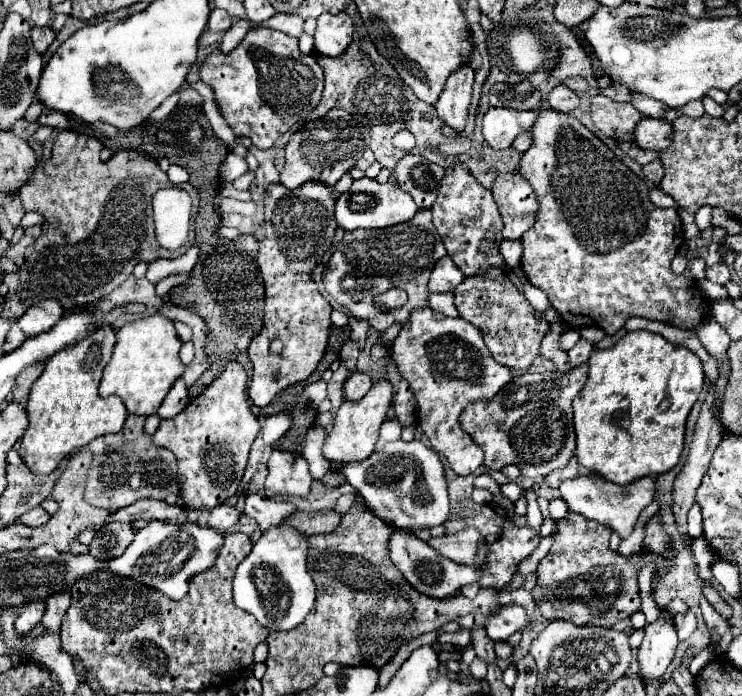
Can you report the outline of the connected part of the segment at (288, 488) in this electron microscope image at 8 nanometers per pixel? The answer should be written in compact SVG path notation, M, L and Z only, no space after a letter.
M273 451L269 461L269 475L265 481L267 497L307 497L313 477L307 461L299 453Z

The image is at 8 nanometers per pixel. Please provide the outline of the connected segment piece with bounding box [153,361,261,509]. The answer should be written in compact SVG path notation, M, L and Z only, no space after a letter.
M231 361L223 373L197 395L179 415L163 419L153 435L153 443L175 453L179 465L179 495L189 509L215 507L223 499L235 495L243 477L249 449L259 433L259 421L251 411L247 395L247 373Z

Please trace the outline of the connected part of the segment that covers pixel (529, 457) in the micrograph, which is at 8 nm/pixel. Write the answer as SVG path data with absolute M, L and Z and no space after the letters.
M581 363L567 373L523 373L499 391L491 401L471 403L461 413L461 427L485 451L485 465L501 471L513 463L525 477L547 477L567 467L575 453L573 399L587 383L589 365Z

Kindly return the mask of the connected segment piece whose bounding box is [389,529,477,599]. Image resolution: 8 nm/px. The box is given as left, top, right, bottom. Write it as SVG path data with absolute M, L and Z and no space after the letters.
M393 529L391 537L389 537L389 553L391 553L391 561L403 573L403 577L419 593L429 595L429 597L437 597L437 599L451 597L463 585L477 581L477 567L475 565L469 567L469 565L459 565L459 563L453 563L451 559L445 559L443 555L437 555L437 551L433 551L433 547L429 547L417 535L403 531L403 529Z

